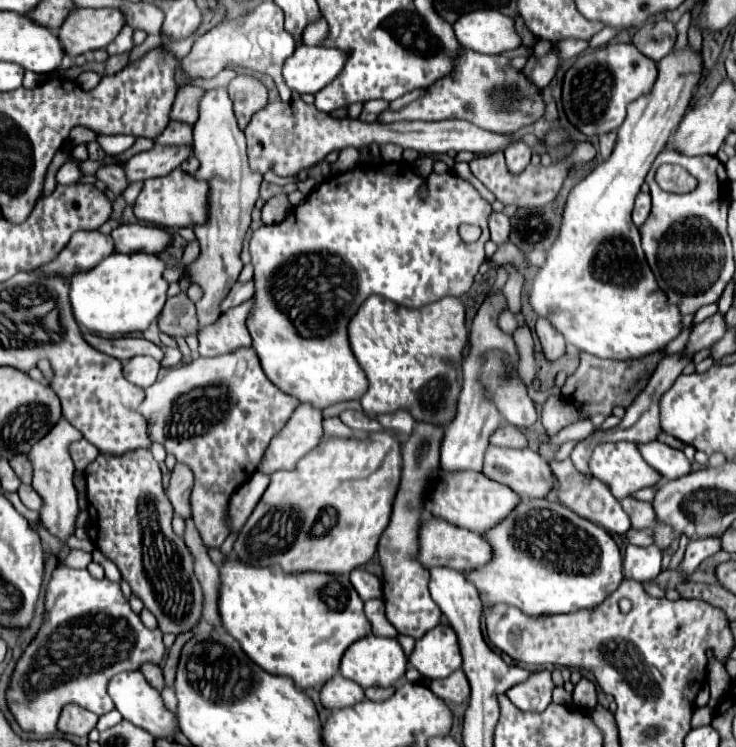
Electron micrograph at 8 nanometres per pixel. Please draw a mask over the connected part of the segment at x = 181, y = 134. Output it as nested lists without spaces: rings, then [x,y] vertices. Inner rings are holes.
[[[168,123],[168,127],[156,137],[160,145],[188,145],[192,143],[192,125],[188,123]]]

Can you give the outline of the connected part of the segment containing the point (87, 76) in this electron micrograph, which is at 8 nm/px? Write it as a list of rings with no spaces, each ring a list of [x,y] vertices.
[[[86,71],[78,77],[78,83],[82,89],[94,89],[98,83],[100,83],[100,75],[98,73],[92,73],[92,71]]]

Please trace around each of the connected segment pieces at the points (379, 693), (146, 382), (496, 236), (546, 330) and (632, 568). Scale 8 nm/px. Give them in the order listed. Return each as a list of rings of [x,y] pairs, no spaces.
[[[370,687],[370,689],[366,689],[366,699],[370,699],[370,701],[384,701],[390,695],[394,695],[392,687],[390,689],[382,689],[382,687]]]
[[[134,357],[124,361],[124,377],[142,389],[150,387],[156,381],[158,371],[160,363],[150,357]]]
[[[492,213],[488,225],[490,225],[492,241],[496,245],[502,245],[502,243],[508,241],[508,237],[510,237],[510,219],[504,213]]]
[[[538,319],[536,321],[536,333],[538,333],[538,339],[542,343],[546,359],[554,361],[560,355],[564,355],[564,349],[566,349],[564,337],[562,337],[560,331],[554,331],[554,325],[548,319]]]
[[[628,545],[624,553],[624,577],[636,579],[640,583],[650,581],[658,577],[662,569],[662,551],[658,547],[638,547],[638,545]]]

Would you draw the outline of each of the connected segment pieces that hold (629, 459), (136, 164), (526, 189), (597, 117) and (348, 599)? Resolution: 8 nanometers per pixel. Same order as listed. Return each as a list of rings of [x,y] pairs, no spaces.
[[[620,441],[620,443],[600,443],[594,453],[592,453],[592,459],[590,459],[590,471],[596,479],[604,481],[610,485],[610,491],[612,495],[622,501],[626,495],[632,495],[634,491],[638,489],[644,489],[644,487],[654,487],[656,483],[660,483],[660,475],[658,471],[654,471],[640,455],[638,451],[638,445],[634,443],[628,443],[628,441]]]
[[[192,145],[190,147],[158,147],[134,155],[128,159],[124,171],[128,181],[146,181],[152,177],[164,177],[170,171],[178,169],[188,157],[192,155]]]
[[[498,151],[498,153],[492,153],[492,155],[486,155],[486,157],[480,157],[476,161],[470,161],[470,171],[472,175],[484,185],[488,187],[498,201],[502,201],[504,205],[518,205],[518,207],[540,207],[540,205],[546,205],[550,201],[554,201],[554,197],[558,195],[560,187],[562,187],[562,181],[566,177],[566,167],[568,163],[560,163],[560,165],[550,165],[550,167],[544,167],[544,165],[528,165],[524,173],[520,175],[512,175],[504,163],[504,153]]]
[[[608,43],[604,47],[588,47],[582,51],[564,75],[562,103],[570,123],[586,137],[616,131],[626,119],[628,103],[648,93],[656,81],[658,67],[642,55],[632,43]]]
[[[236,559],[226,561],[220,567],[220,615],[224,629],[238,639],[246,655],[258,663],[264,671],[290,677],[298,689],[324,685],[340,669],[344,651],[366,633],[372,631],[370,621],[364,615],[364,601],[354,591],[346,575],[328,573],[284,573],[278,565],[256,569]]]

